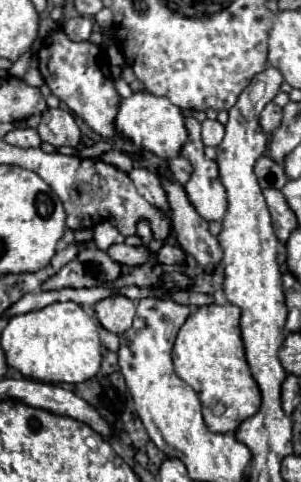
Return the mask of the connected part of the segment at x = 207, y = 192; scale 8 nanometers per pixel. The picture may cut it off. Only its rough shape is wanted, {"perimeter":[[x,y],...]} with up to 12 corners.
{"perimeter":[[184,120],[180,150],[192,164],[184,184],[204,220],[222,220],[226,188],[218,164],[204,156],[200,122]]}

